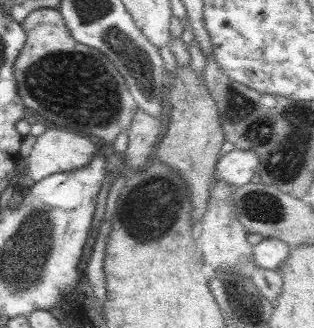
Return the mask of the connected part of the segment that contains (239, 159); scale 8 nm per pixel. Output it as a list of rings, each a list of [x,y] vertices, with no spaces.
[[[234,149],[217,160],[215,176],[231,187],[248,184],[259,171],[259,160],[255,152]]]

